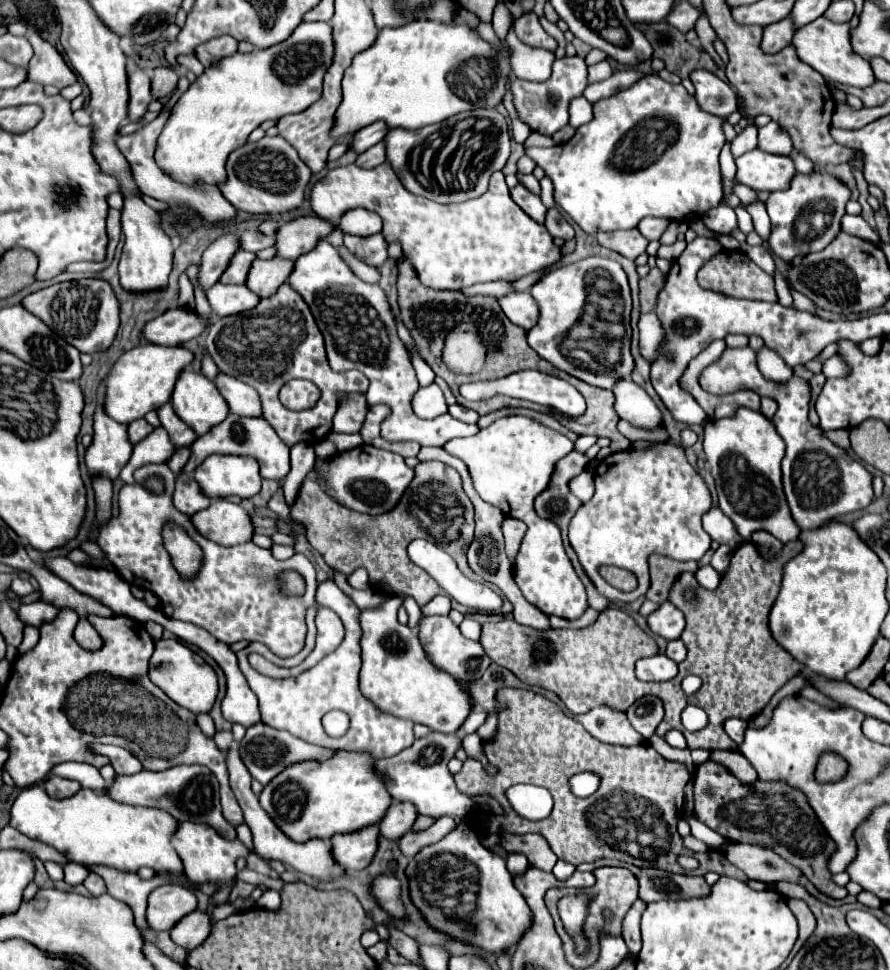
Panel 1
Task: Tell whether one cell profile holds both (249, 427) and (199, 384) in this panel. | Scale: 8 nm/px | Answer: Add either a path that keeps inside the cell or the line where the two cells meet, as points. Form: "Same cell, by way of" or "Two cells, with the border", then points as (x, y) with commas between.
Two cells, with the border (199, 437), (208, 433), (214, 426), (224, 422), (229, 413)

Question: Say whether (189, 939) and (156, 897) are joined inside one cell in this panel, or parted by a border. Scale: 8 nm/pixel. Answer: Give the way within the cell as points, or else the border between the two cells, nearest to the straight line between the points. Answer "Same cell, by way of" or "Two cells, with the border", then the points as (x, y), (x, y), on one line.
Two cells, with the border (169, 931), (182, 918), (184, 918), (184, 916), (187, 916), (188, 914), (190, 914), (190, 912), (193, 912), (197, 909)

